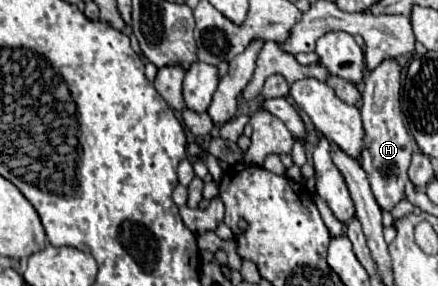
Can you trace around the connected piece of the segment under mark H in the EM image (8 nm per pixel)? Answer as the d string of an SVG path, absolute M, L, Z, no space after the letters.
M386 60L366 74L360 112L364 124L364 150L360 166L368 176L378 206L382 210L392 210L404 198L404 184L408 180L408 166L412 158L412 138L402 124L400 66L396 60Z

